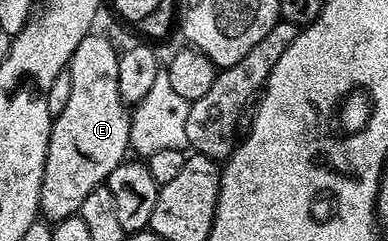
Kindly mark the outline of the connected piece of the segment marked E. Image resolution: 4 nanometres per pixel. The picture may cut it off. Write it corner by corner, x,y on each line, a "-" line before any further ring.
91,34
76,46
68,70
72,74
72,90
68,94
68,103
58,116
53,117
48,138
48,154
44,162
44,182
40,186
40,212
47,221
57,222
77,216
84,203
84,198
96,190
96,186
105,184
106,179
127,159
131,151
129,126
131,113
120,94
119,49
106,36

